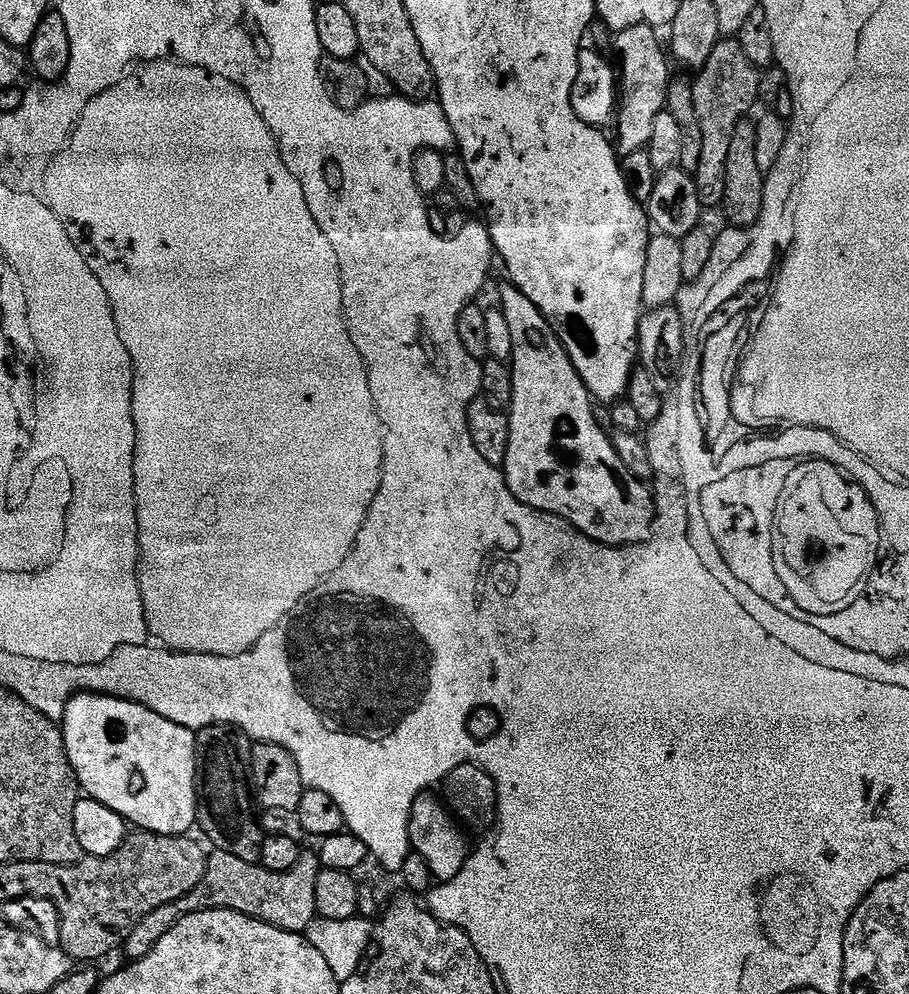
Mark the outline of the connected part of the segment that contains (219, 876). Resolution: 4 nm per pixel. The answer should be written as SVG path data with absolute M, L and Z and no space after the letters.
M213 851L208 857L206 874L190 894L178 898L174 902L166 902L166 906L158 906L158 910L150 910L134 930L130 930L130 938L122 949L129 961L141 960L158 946L158 941L171 930L184 916L202 910L234 910L238 914L246 914L255 920L266 922L275 928L287 932L307 933L312 921L317 919L314 889L318 887L318 874L322 871L320 857L315 851L301 851L298 862L290 870L275 872L266 870L260 863L242 862L242 858L234 858L234 854Z

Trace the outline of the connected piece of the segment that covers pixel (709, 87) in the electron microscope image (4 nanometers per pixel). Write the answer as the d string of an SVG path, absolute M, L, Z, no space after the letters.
M722 38L714 46L714 54L706 58L706 66L695 73L692 80L694 111L698 113L698 126L702 129L702 158L694 173L698 186L698 198L705 209L719 209L724 203L726 189L726 157L729 156L730 138L740 121L760 96L761 69L755 68L746 58L739 39Z

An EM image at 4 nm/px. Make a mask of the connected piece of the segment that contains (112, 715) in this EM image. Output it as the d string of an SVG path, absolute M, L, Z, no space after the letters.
M81 694L66 706L62 731L66 754L76 771L76 780L85 797L97 800L146 832L182 836L197 827L196 819L196 732L154 714L152 708L119 700L115 694Z

